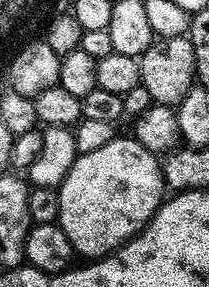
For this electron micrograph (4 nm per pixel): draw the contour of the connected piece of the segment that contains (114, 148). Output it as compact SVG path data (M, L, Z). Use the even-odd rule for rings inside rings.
M116 136L95 152L80 154L58 187L57 225L71 240L72 251L99 260L131 241L165 202L164 167L134 136Z

